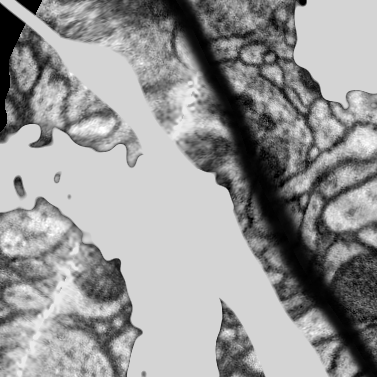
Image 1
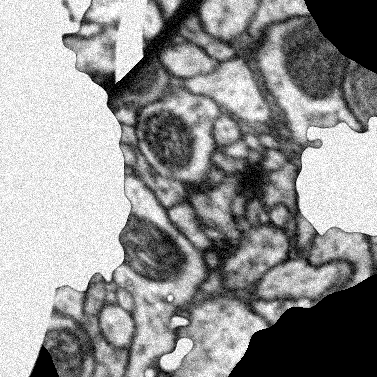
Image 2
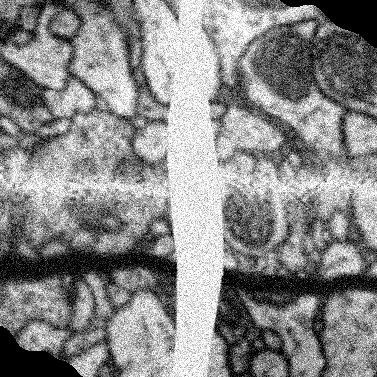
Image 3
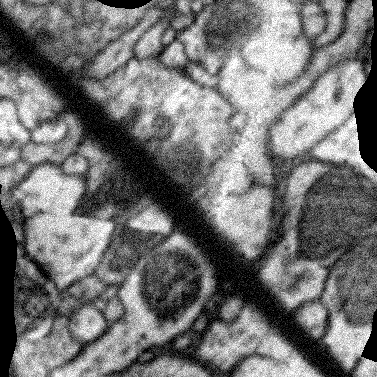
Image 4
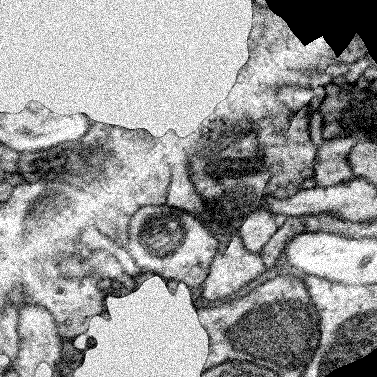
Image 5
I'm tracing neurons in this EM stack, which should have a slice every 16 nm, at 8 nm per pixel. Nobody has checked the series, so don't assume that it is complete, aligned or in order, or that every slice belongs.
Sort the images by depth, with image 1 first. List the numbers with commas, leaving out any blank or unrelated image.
1, 4, 5, 2, 3

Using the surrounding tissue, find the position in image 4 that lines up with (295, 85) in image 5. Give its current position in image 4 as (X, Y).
(144, 34)

